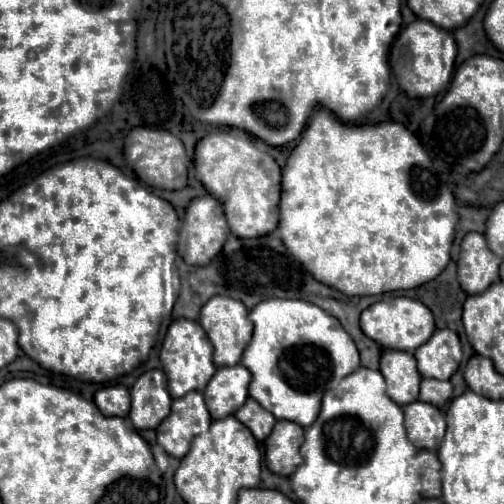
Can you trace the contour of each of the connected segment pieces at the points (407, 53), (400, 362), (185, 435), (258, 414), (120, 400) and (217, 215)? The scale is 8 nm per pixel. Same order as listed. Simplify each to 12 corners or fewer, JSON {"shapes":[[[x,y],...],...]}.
{"shapes":[[[408,24],[389,66],[410,98],[446,90],[456,60],[448,30]],[[384,350],[386,394],[400,406],[418,400],[420,372],[412,354]],[[202,392],[172,402],[156,428],[158,444],[182,458],[210,426]],[[248,398],[236,418],[262,442],[276,424],[254,398]],[[122,384],[94,394],[102,414],[126,418],[130,392]],[[210,194],[186,208],[184,262],[210,264],[230,232]]]}

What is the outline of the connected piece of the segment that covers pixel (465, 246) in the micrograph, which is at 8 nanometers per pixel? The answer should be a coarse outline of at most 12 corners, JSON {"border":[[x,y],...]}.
{"border":[[468,232],[458,260],[466,294],[498,282],[502,258],[480,232]]}

